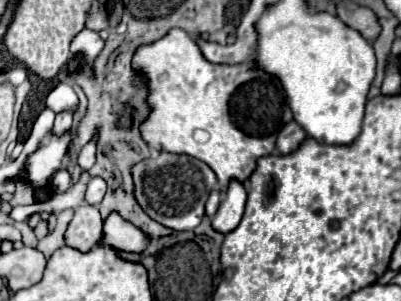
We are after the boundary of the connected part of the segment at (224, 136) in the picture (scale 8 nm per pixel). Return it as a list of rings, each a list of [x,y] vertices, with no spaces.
[[[173,28],[155,44],[141,46],[133,56],[133,66],[141,74],[147,74],[151,86],[151,98],[147,98],[147,102],[151,102],[151,114],[141,126],[143,140],[153,150],[187,154],[205,162],[217,174],[221,194],[227,192],[231,180],[245,182],[253,174],[257,160],[275,152],[277,134],[293,120],[279,78],[257,68],[255,60],[247,60],[239,66],[211,64],[201,54],[197,42],[179,28]]]

